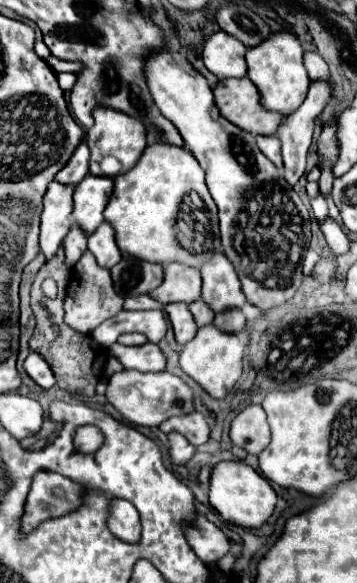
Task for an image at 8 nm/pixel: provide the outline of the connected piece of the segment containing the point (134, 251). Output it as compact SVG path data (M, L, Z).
M152 143L144 149L138 163L132 171L114 177L114 193L104 209L104 221L112 225L116 231L118 249L130 257L168 265L168 263L184 263L188 267L202 267L216 253L222 251L218 237L218 209L214 199L208 193L204 183L204 171L194 159L194 155L176 145L168 143Z

